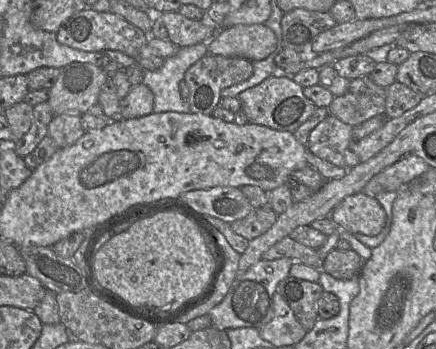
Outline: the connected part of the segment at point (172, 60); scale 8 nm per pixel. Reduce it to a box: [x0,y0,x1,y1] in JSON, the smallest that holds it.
[143,43,208,113]

